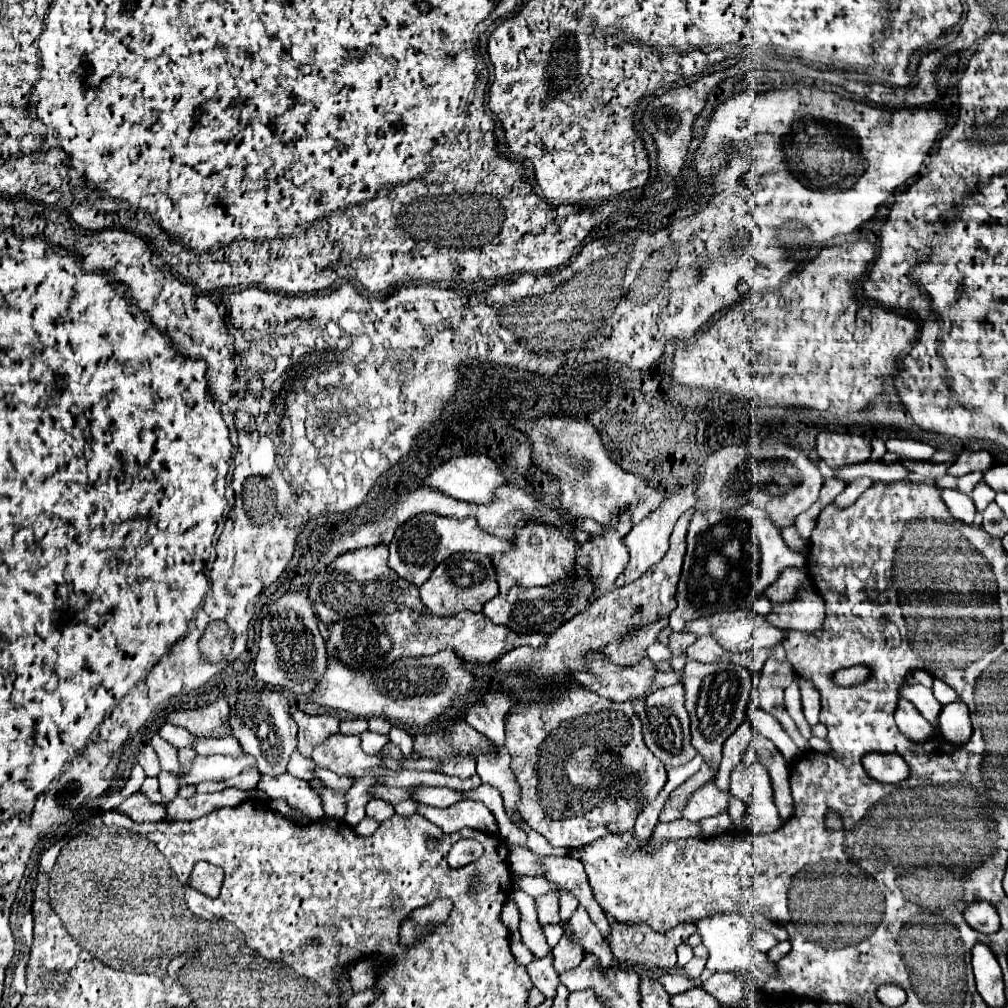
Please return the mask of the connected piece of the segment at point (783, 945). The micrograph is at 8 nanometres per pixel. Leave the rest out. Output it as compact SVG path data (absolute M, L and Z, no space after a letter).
M784 940L784 942L778 942L772 950L768 950L768 958L770 960L774 960L774 962L778 962L782 956L786 956L790 952L790 942L788 940Z

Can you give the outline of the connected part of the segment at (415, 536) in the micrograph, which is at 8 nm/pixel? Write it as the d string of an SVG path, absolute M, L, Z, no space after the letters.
M418 514L406 524L402 524L390 542L390 558L388 566L404 580L420 586L430 578L430 572L436 564L446 560L458 552L478 552L478 554L502 554L514 548L512 540L502 540L494 534L484 532L478 522L470 518L452 518L452 516L438 516L438 514Z

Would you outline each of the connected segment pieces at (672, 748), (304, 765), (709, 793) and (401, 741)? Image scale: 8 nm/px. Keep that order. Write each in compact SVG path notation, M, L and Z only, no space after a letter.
M674 684L668 688L658 688L646 698L644 712L640 712L640 722L642 722L642 734L644 742L650 748L650 752L662 760L666 766L680 766L690 762L696 756L696 748L692 746L692 736L690 736L690 718L686 712L686 696L684 696L684 686Z
M296 750L288 762L288 772L292 776L298 776L298 778L304 778L304 780L314 780L314 772L316 772L316 764L312 758L304 758L300 756L300 752Z
M706 784L706 788L700 788L690 796L686 808L684 808L684 818L686 820L702 820L710 816L718 816L728 810L730 794L724 790L718 790L714 784Z
M392 726L392 730L390 730L390 740L392 740L400 750L402 750L404 756L410 756L412 746L414 746L414 738L412 738L406 730Z

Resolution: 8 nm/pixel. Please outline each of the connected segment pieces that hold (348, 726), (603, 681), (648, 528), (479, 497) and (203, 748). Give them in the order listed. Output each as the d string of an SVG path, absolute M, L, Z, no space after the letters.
M354 718L354 720L342 720L340 732L342 734L362 734L368 730L368 722L364 718Z
M602 654L590 660L590 672L578 672L576 678L588 690L612 702L634 702L640 696L646 696L656 672L658 670L650 658L642 660L642 664L636 664L634 668L614 668L604 662Z
M696 482L678 490L678 492L672 492L662 504L658 510L654 510L648 518L644 518L640 524L634 524L632 530L624 536L624 544L628 548L628 554L630 554L630 560L628 560L628 566L626 570L622 572L622 576L618 576L616 580L616 586L624 586L624 584L630 584L634 580L638 580L644 572L648 572L656 562L660 562L664 558L664 554L668 552L668 538L674 530L674 524L678 522L678 518L688 512L694 504L696 504L696 498L694 498L694 490L696 490Z
M472 454L472 456L460 456L460 458L452 458L450 462L442 464L440 468L436 468L426 480L426 486L436 488L456 500L464 500L464 502L474 502L474 504L490 504L496 500L494 490L506 484L506 478L500 472L500 466L496 464L494 458L484 456L484 454Z
M234 736L226 738L196 738L194 750L200 752L202 756L206 754L226 754L226 756L242 756L244 750L236 742Z

